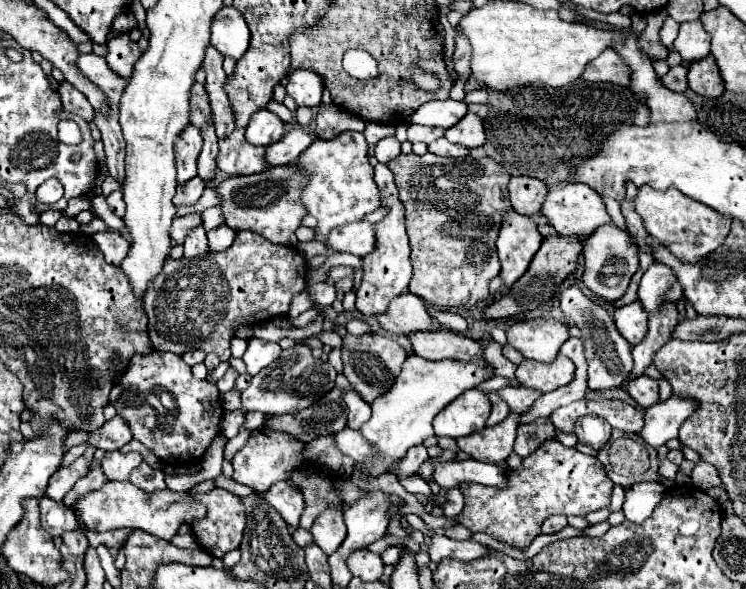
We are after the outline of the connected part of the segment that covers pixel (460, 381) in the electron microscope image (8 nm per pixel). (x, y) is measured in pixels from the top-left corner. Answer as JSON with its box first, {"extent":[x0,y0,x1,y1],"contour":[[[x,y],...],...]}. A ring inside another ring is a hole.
{"extent":[360,354,494,476],"contour":[[[410,354],[406,358],[394,386],[370,404],[372,418],[362,426],[362,434],[366,436],[366,440],[372,442],[372,446],[380,454],[372,464],[362,464],[360,472],[378,476],[380,472],[390,470],[394,462],[404,458],[404,454],[410,446],[422,444],[428,436],[434,436],[432,420],[444,406],[448,406],[462,392],[476,388],[478,384],[486,382],[492,376],[494,376],[492,364],[486,364],[486,370],[482,370],[482,366],[476,366],[476,364],[426,362],[424,358]]]}

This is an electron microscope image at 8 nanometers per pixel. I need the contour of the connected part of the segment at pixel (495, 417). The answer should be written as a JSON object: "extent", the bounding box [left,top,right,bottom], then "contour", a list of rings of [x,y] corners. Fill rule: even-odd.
{"extent":[486,392,510,426],"contour":[[[490,392],[490,400],[492,400],[494,408],[492,408],[492,414],[490,414],[486,426],[494,426],[494,424],[502,422],[508,416],[508,412],[510,412],[510,408],[506,406],[506,402],[502,402],[502,398],[498,398],[496,392]]]}

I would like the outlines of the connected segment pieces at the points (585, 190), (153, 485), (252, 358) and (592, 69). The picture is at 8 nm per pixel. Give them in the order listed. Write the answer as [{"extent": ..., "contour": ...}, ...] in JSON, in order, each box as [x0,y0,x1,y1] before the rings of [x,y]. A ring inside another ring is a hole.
[{"extent":[542,182,612,240],"contour":[[[564,182],[548,184],[548,196],[542,206],[542,214],[548,218],[548,222],[554,226],[558,234],[578,236],[580,240],[588,238],[598,226],[612,222],[602,198],[584,184],[564,184]]]},{"extent":[130,462,164,492],"contour":[[[142,462],[138,468],[134,468],[130,472],[130,482],[138,488],[142,488],[144,492],[154,492],[154,490],[164,490],[164,472],[156,470],[152,466],[148,466],[146,462]]]},{"extent":[242,338,282,376],"contour":[[[250,338],[248,340],[248,348],[242,356],[244,364],[246,364],[246,372],[250,376],[258,374],[264,366],[272,364],[278,356],[280,356],[282,348],[276,342],[268,342],[268,340],[260,340],[260,338]]]},{"extent":[582,48,630,88],"contour":[[[610,48],[610,50],[604,50],[596,60],[592,60],[586,66],[582,78],[588,82],[610,82],[610,84],[628,88],[630,86],[630,68]]]}]

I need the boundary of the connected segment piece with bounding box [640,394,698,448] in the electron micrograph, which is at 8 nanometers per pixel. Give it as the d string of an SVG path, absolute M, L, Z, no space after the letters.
M672 394L668 400L646 408L644 414L646 424L640 436L644 438L646 444L660 448L670 438L678 438L678 430L682 422L686 422L686 418L690 418L690 414L694 414L696 410L698 410L698 402L694 398Z

